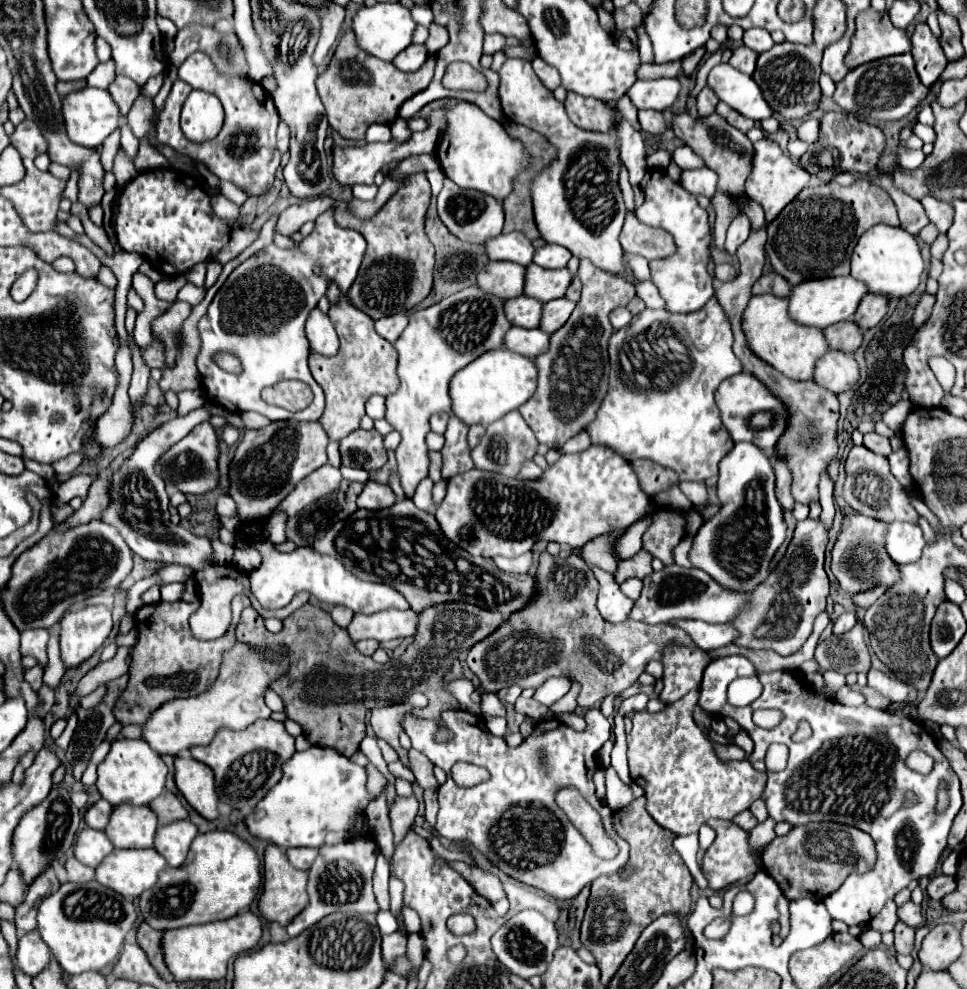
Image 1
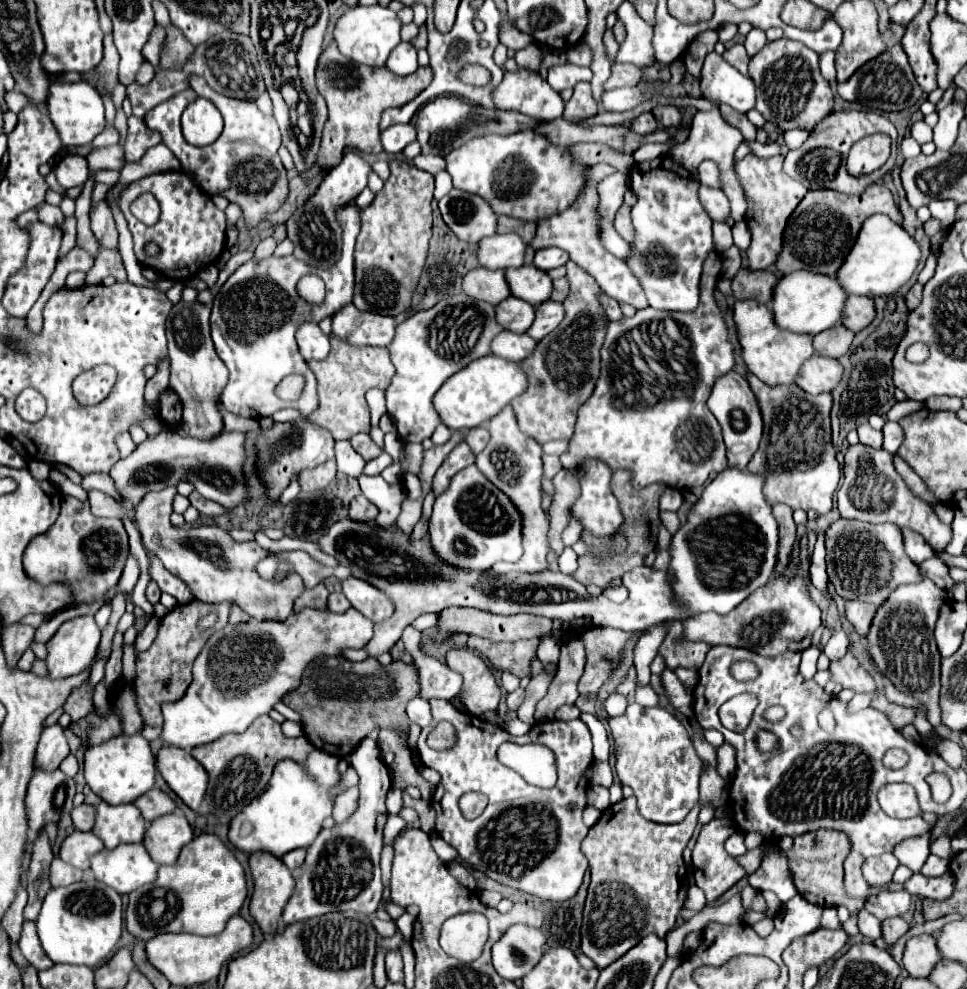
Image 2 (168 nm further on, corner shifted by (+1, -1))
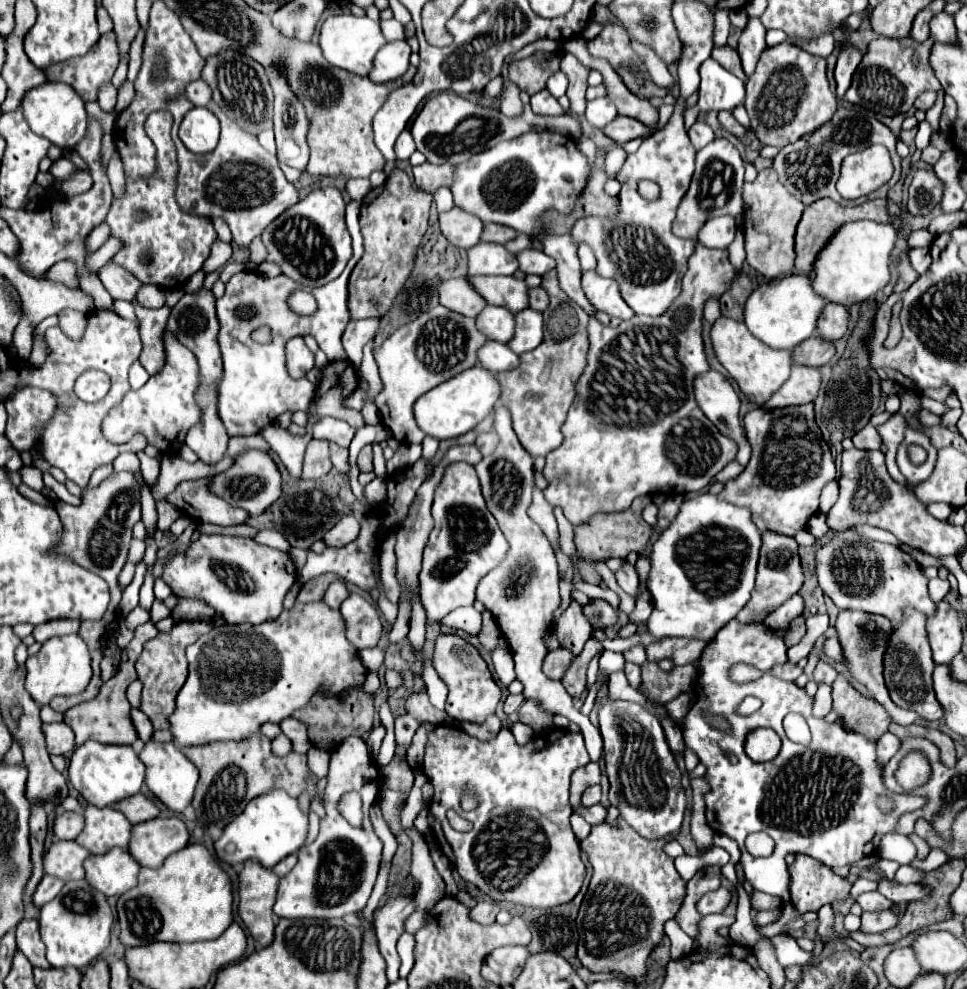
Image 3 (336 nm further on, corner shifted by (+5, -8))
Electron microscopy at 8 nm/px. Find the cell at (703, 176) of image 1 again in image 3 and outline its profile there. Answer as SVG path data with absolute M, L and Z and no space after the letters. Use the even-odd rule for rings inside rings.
M729 215L713 217L699 231L699 243L713 249L727 249L735 237L735 231L737 231L735 217Z

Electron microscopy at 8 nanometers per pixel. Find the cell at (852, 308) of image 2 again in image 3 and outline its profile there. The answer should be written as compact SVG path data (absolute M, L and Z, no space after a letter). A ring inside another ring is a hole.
M827 303L819 315L817 335L827 341L837 341L847 333L847 309L839 303Z

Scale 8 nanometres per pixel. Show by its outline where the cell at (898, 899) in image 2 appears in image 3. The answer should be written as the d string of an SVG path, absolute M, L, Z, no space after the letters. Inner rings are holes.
M879 891L861 893L861 895L857 897L857 903L863 907L863 911L879 911L879 909L891 907L891 901L885 899L883 895L879 895Z

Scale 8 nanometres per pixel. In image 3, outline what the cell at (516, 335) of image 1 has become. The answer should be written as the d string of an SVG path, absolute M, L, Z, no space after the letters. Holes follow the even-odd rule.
M487 341L479 349L479 363L491 373L501 373L515 369L519 365L519 355L515 355L505 343Z

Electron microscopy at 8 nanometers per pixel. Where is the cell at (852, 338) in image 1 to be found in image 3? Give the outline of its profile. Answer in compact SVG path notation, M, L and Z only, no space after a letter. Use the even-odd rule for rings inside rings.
M811 337L811 339L805 339L803 343L799 343L791 355L793 355L793 363L797 363L797 365L821 367L831 361L831 357L835 355L835 347L833 347L833 343L823 341L821 337Z

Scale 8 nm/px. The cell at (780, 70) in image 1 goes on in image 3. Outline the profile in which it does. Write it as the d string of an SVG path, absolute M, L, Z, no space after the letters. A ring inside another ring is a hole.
M783 41L763 51L755 73L747 81L743 105L761 145L785 147L827 123L837 109L837 99L825 77L825 59L795 47L791 41Z

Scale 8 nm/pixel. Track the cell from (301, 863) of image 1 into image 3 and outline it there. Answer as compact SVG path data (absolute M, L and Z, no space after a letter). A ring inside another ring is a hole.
M293 853L293 855L287 855L285 859L281 859L275 867L271 867L273 871L275 871L275 875L279 875L279 877L283 877L283 875L287 875L293 867L295 867L295 863L297 863L297 855Z

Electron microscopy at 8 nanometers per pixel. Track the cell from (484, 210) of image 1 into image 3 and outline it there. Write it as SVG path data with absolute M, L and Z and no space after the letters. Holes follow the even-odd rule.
M453 207L447 213L439 213L439 225L445 239L461 249L469 249L479 243L479 235L483 231L481 219L459 207Z

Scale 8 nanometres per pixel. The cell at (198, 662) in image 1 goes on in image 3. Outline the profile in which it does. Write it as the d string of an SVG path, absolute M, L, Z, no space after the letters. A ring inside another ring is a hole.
M183 621L175 623L171 633L159 633L155 639L145 643L141 657L137 659L137 675L143 683L141 711L145 711L155 729L169 729L169 715L175 711L175 697L187 679L187 645L195 643L201 635L211 631L211 621Z

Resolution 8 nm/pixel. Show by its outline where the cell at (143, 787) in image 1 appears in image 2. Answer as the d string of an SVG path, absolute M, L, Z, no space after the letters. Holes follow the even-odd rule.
M121 734L99 746L91 746L85 752L85 782L107 804L135 802L155 786L155 772L155 756L151 754L149 742L141 734Z

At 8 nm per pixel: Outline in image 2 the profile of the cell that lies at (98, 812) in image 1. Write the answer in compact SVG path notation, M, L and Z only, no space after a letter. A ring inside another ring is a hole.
M81 804L81 806L73 808L71 818L73 818L73 824L79 832L91 832L95 826L95 806Z

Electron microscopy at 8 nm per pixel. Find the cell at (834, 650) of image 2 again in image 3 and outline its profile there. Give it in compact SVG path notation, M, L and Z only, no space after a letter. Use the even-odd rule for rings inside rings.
M823 661L817 663L817 667L813 671L813 681L815 683L827 683L827 685L831 685L835 681L835 677L837 677L837 671L831 665L827 665Z

